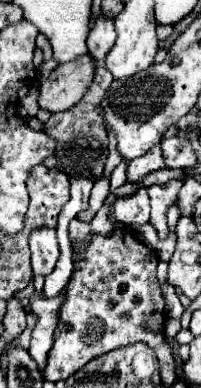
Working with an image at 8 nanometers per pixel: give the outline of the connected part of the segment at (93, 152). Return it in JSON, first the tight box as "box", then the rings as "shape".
{"box":[46,61,112,179],"shape":[[[102,61],[96,63],[96,77],[92,87],[88,89],[88,93],[68,111],[60,111],[56,115],[52,115],[46,123],[46,131],[48,135],[58,139],[58,155],[56,159],[62,163],[62,167],[66,169],[66,175],[96,175],[96,179],[102,175],[102,165],[108,157],[108,139],[106,139],[106,129],[102,123],[102,111],[100,111],[100,101],[104,97],[104,93],[108,91],[112,83],[112,73],[108,73],[108,69],[104,67]]]}

